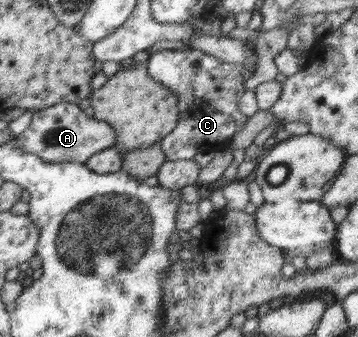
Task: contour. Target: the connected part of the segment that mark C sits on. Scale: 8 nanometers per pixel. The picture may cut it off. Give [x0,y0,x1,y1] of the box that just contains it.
[146,49,255,161]

